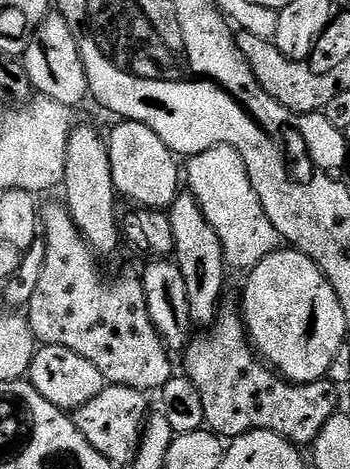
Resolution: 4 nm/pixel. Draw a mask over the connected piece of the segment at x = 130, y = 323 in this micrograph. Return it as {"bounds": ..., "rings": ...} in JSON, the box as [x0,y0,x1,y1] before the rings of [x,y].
{"bounds":[27,201,175,392],"rings":[[[64,201],[49,202],[46,206],[44,203],[40,211],[45,244],[43,268],[27,307],[29,327],[34,339],[47,346],[71,348],[71,352],[79,352],[79,356],[91,360],[91,364],[95,364],[95,368],[103,372],[106,383],[110,386],[160,392],[163,384],[174,378],[175,370],[169,359],[172,358],[170,351],[165,349],[159,332],[155,332],[155,324],[151,324],[151,312],[147,312],[147,296],[143,292],[140,277],[105,278],[104,272],[97,267],[98,255],[93,253],[93,249],[79,232]]]}

